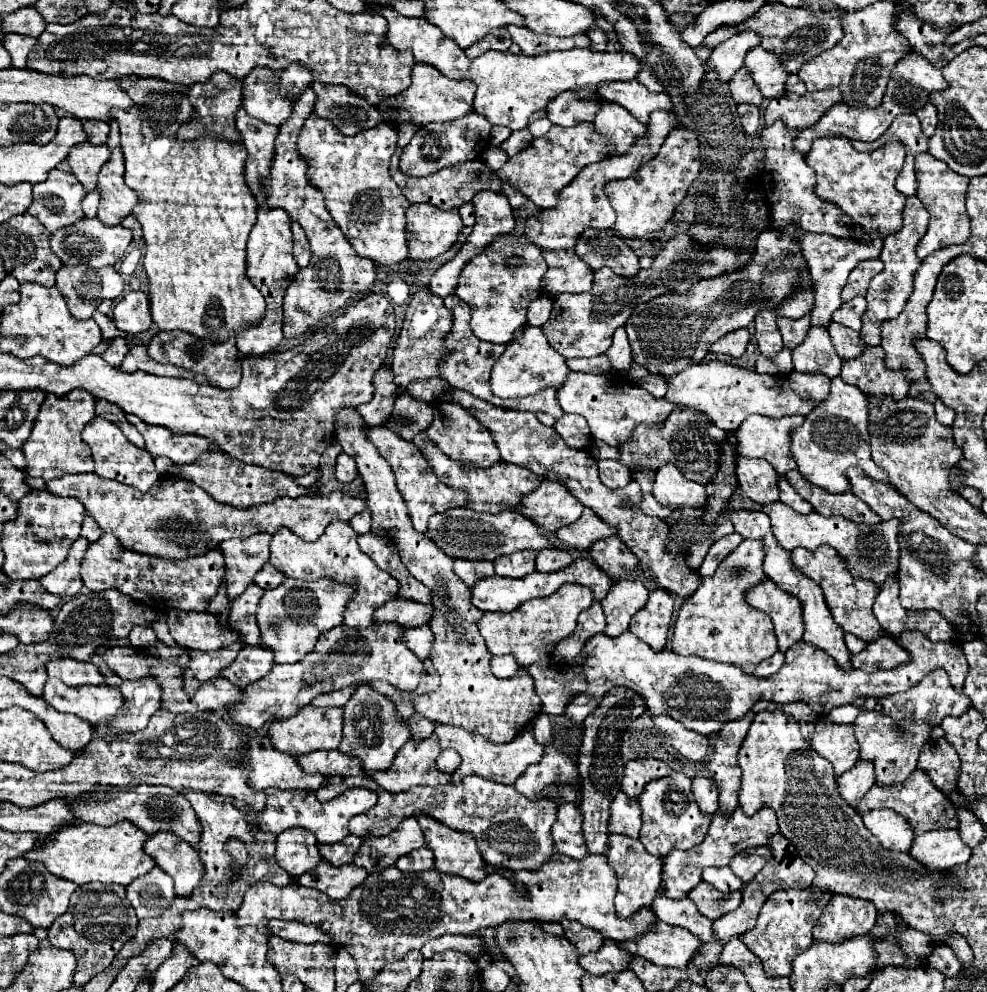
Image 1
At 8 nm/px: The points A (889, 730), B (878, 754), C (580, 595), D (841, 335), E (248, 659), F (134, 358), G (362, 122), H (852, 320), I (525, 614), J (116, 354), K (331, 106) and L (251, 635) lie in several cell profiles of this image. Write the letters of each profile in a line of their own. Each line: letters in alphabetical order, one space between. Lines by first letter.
A B
C I
D
E
F
G K
H
J
L

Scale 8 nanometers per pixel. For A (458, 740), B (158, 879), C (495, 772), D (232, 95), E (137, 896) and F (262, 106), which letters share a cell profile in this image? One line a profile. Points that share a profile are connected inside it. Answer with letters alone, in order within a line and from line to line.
A C
B E
D
F

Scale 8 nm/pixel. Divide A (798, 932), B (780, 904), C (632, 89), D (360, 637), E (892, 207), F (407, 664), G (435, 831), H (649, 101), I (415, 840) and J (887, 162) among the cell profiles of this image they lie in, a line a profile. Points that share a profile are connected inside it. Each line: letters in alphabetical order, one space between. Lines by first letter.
A B
C H
D F
E J
G
I

